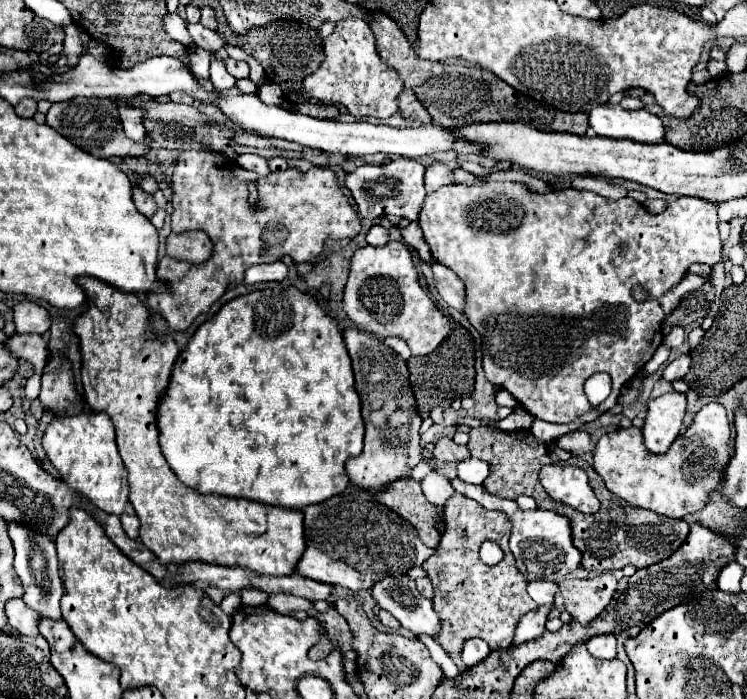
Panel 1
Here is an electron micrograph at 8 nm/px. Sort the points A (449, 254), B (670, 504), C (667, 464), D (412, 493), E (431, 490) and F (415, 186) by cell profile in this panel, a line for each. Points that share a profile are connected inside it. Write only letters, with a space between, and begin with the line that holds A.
A
B C
D
E
F

